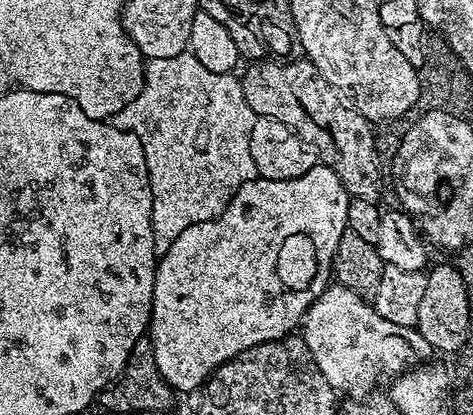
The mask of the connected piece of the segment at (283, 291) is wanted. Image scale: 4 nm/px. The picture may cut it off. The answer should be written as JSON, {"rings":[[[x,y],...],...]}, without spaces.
{"rings":[[[320,164],[312,166],[307,172],[303,172],[303,176],[295,180],[267,180],[258,176],[243,184],[239,192],[235,192],[231,204],[227,204],[227,208],[218,218],[207,220],[203,224],[191,224],[191,228],[183,228],[183,232],[173,237],[173,241],[164,247],[165,254],[163,250],[157,264],[147,337],[153,341],[155,364],[159,364],[159,372],[163,380],[167,380],[167,384],[173,387],[174,391],[200,391],[212,376],[213,370],[222,366],[227,360],[239,356],[239,352],[292,335],[300,327],[305,321],[305,314],[311,308],[311,304],[324,292],[326,286],[330,285],[335,248],[339,248],[339,236],[343,236],[343,232],[349,225],[347,220],[349,200],[349,194],[343,188],[339,176],[335,176],[335,172],[329,166]]]}

